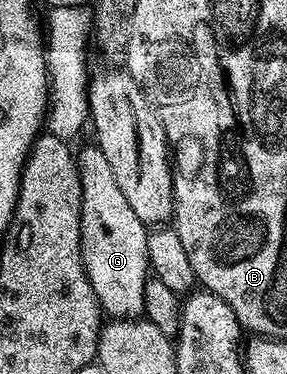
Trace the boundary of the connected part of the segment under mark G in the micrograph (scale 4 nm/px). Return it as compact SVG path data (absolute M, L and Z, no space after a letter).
M89 144L84 151L75 155L76 167L80 170L80 183L82 184L82 204L80 205L80 255L84 261L84 271L90 280L90 284L96 293L96 299L100 301L100 309L105 315L112 318L135 318L144 313L144 289L146 288L146 280L150 276L150 267L148 265L148 253L146 252L146 244L148 243L149 227L144 225L142 220L138 220L138 215L134 212L134 208L130 208L130 204L126 200L126 196L122 196L122 188L118 188L118 180L114 180L114 171L110 169L110 160L106 160L106 156L100 150L99 146Z

